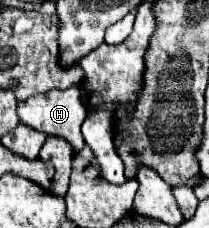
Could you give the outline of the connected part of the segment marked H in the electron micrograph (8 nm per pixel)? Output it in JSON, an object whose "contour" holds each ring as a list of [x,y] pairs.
{"contour":[[[70,87],[70,89],[52,89],[44,95],[34,95],[32,99],[26,99],[24,103],[18,103],[18,117],[24,125],[42,131],[46,135],[60,135],[64,139],[68,139],[74,147],[74,151],[80,151],[84,147],[84,137],[80,133],[80,125],[86,117],[84,105],[80,103],[80,89],[78,87]]]}

